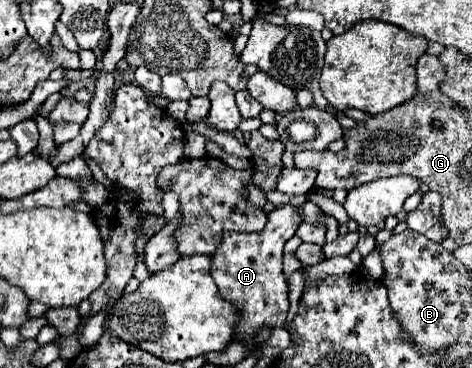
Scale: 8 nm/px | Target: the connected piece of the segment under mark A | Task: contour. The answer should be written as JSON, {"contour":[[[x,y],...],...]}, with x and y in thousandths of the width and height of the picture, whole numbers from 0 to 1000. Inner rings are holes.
{"contour":[[[621,554],[587,560],[566,598],[566,614],[549,636],[489,630],[472,636],[472,668],[447,696],[447,750],[464,783],[464,799],[494,821],[511,848],[511,875],[502,880],[502,929],[536,935],[536,913],[553,886],[600,886],[612,842],[608,766],[595,734],[600,663],[625,636],[642,592],[633,565]]]}

